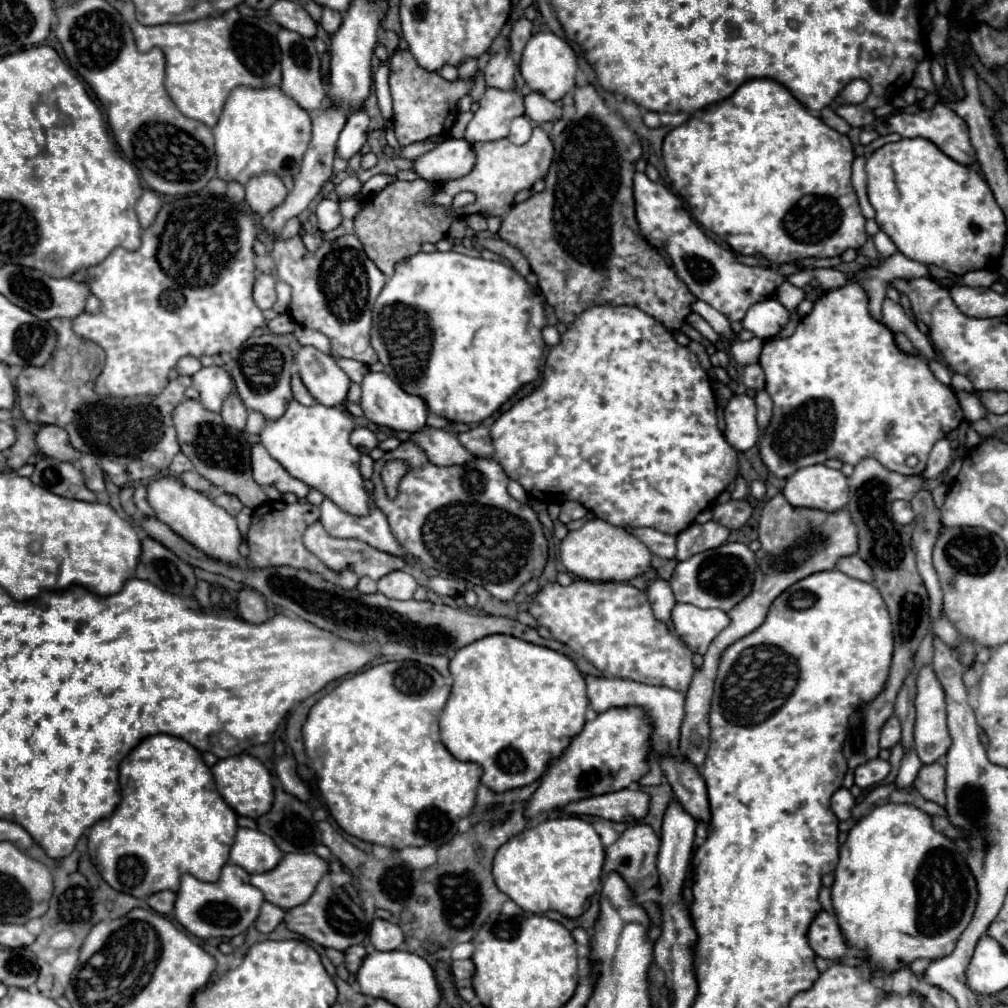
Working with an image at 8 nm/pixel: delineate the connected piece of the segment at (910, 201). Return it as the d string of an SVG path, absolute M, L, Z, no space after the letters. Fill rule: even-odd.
M902 138L894 144L884 144L868 158L866 174L876 222L906 258L940 266L958 276L970 270L994 268L1000 262L1006 242L1006 222L990 186L976 170L948 158L934 142L926 138Z

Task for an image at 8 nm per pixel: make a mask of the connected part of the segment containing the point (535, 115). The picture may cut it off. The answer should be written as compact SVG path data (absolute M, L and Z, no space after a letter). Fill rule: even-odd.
M532 92L524 98L524 104L526 104L526 116L536 122L536 124L542 124L542 122L556 122L564 116L564 110L550 102L548 98L544 98L542 94L538 92Z

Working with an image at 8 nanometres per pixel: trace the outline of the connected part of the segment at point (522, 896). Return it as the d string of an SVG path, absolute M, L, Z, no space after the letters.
M579 816L552 818L528 826L522 834L508 840L494 858L496 886L510 896L520 908L532 914L544 914L556 910L568 918L578 918L590 906L590 896L600 888L600 876L604 866L604 846L593 825Z

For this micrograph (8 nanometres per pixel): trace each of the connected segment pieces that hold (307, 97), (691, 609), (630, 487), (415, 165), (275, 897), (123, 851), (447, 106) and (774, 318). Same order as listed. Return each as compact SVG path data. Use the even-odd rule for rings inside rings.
M280 28L278 32L278 44L282 50L282 90L292 96L304 110L316 110L320 108L322 100L326 98L326 92L322 88L320 78L320 60L314 48L312 38L304 38L292 30Z
M676 604L672 610L672 626L692 652L706 654L710 642L730 624L722 610L702 610L692 604Z
M594 306L582 312L562 334L560 344L550 350L544 364L542 384L530 396L522 398L510 410L506 410L490 428L490 436L496 458L502 464L504 472L512 480L520 482L530 498L536 498L546 504L562 504L564 500L576 500L584 508L594 512L598 518L622 528L650 526L664 534L676 536L686 530L702 510L710 508L718 494L738 476L738 452L726 442L722 430L718 428L716 394L706 370L698 364L696 354L692 354L686 346L680 346L658 320L644 314L636 306Z
M446 138L434 150L422 154L412 162L412 170L428 182L446 182L468 174L474 166L474 150L466 140Z
M308 852L308 854L284 854L284 858L280 860L280 864L274 870L264 872L264 874L252 874L250 882L258 890L262 890L264 898L270 904L274 904L274 906L278 906L282 910L288 910L288 908L294 908L294 906L306 902L312 896L312 892L314 892L316 884L320 882L320 878L328 870L330 870L328 862L322 860L320 856L316 856L314 852Z
M170 734L144 738L120 764L120 788L122 800L112 816L96 822L88 832L92 862L114 890L146 898L160 890L176 892L182 874L192 874L202 882L216 882L220 878L222 866L230 858L230 846L238 830L238 816L216 792L212 772L192 744Z
M396 50L390 56L390 94L394 104L394 132L400 146L408 146L434 132L448 132L458 114L456 102L466 96L472 88L472 80L456 78L452 82L444 80L438 72L428 72L416 64L408 50Z
M768 298L756 302L748 308L746 316L742 318L742 326L750 330L756 338L774 338L790 320L790 312L782 302L776 298Z

